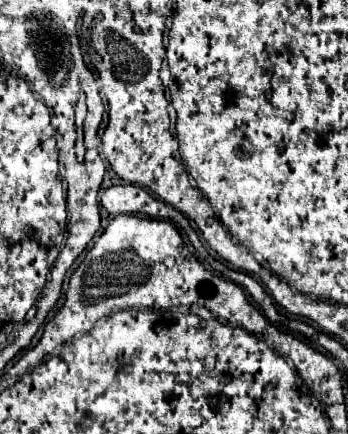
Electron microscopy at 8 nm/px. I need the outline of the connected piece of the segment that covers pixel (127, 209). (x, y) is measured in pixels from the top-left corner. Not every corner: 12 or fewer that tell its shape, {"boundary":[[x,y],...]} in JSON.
{"boundary":[[107,188],[101,204],[113,216],[145,214],[159,220],[159,206],[143,188]]}

